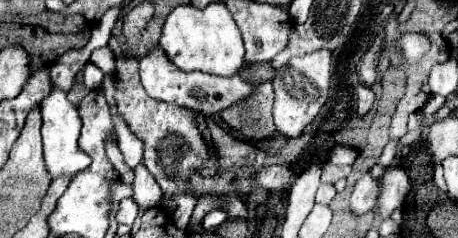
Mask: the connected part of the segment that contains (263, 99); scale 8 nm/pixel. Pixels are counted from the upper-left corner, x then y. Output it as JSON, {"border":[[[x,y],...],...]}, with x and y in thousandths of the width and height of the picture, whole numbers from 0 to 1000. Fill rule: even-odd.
{"border":[[[576,345],[568,353],[563,395],[515,445],[502,445],[485,479],[485,504],[546,588],[585,580],[603,555],[594,504],[594,437],[598,437],[598,370],[590,345]]]}

